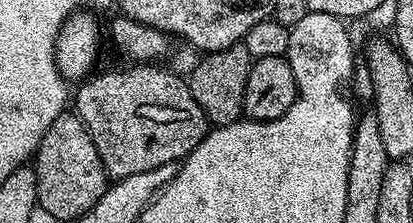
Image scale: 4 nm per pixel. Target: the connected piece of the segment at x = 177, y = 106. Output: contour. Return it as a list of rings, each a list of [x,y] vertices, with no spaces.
[[[138,63],[123,75],[118,81],[118,94],[110,101],[110,77],[106,73],[102,73],[91,76],[89,79],[83,80],[82,85],[78,89],[78,94],[73,94],[72,97],[72,109],[73,112],[82,120],[84,127],[88,131],[88,135],[92,135],[92,143],[96,143],[96,151],[100,155],[102,165],[105,167],[107,174],[111,178],[117,179],[119,177],[127,177],[128,175],[140,175],[140,171],[152,171],[152,167],[164,167],[165,165],[174,165],[175,163],[181,162],[192,152],[197,145],[206,138],[208,132],[208,122],[204,111],[200,107],[200,103],[196,103],[196,99],[192,95],[189,84],[185,80],[182,81],[174,73],[169,73],[166,69],[161,69],[163,66],[158,63]]]

